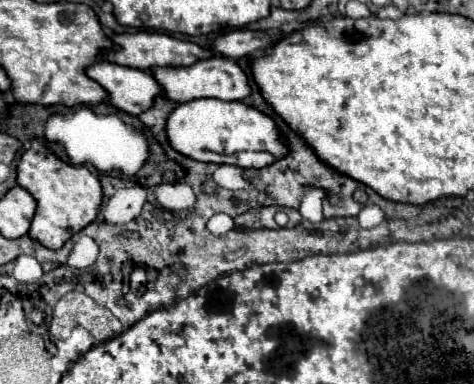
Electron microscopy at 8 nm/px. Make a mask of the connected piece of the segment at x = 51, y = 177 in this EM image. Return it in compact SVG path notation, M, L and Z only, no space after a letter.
M33 138L31 148L21 156L17 166L17 182L37 200L37 212L31 222L29 236L53 250L61 248L73 234L89 226L97 218L103 202L99 178L85 166L63 162L39 138Z

